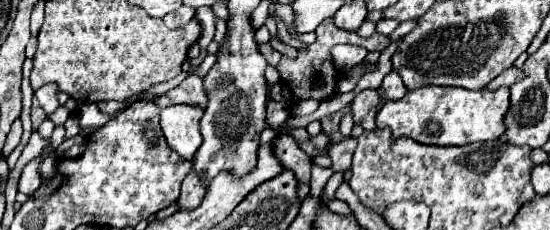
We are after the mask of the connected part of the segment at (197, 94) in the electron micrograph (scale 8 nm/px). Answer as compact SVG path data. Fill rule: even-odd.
M190 74L182 84L178 84L176 88L168 90L166 94L160 94L154 98L154 104L158 108L166 108L172 104L198 104L198 106L206 106L206 94L202 88L202 78Z

